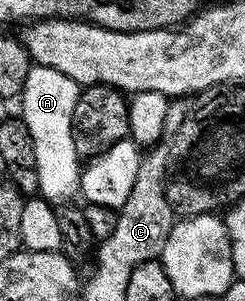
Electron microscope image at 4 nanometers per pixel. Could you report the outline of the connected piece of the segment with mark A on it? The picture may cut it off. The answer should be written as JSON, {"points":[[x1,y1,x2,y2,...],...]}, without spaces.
{"points":[[37,64,31,66,25,79,20,117,32,135,39,194,51,203,69,202,81,190,82,159,76,155,72,140,72,112,81,90,81,86,64,73]]}

